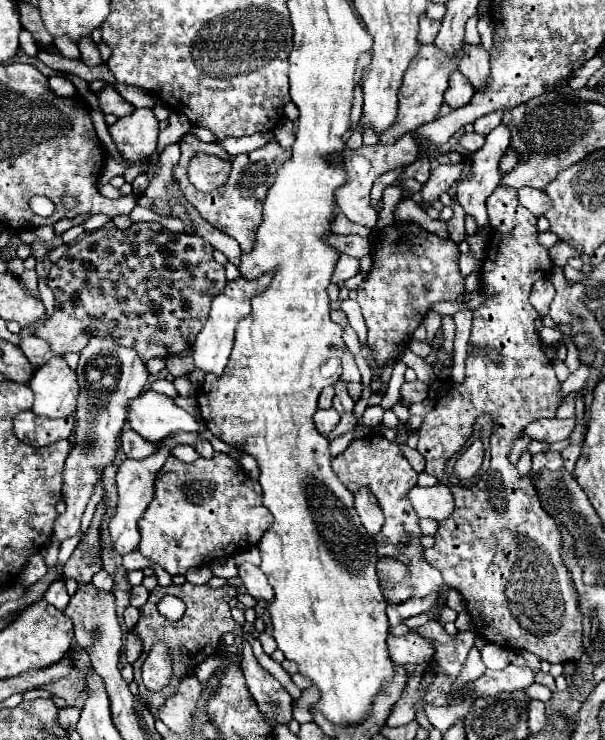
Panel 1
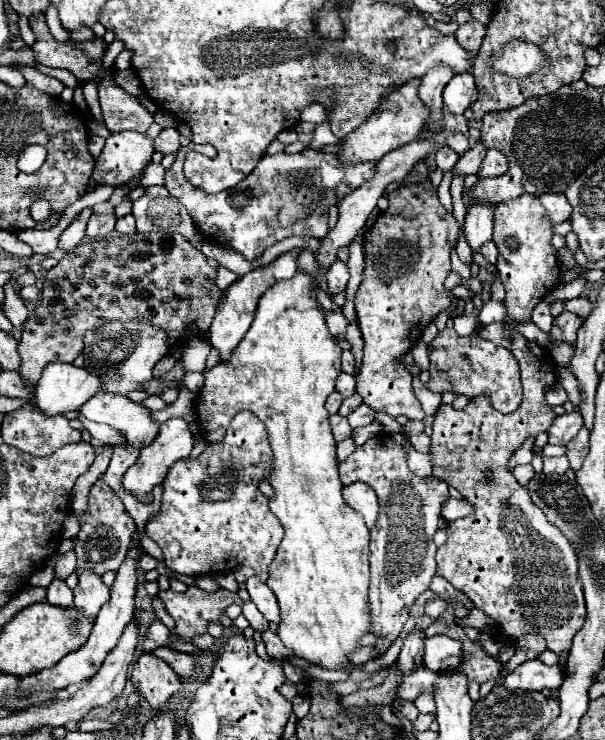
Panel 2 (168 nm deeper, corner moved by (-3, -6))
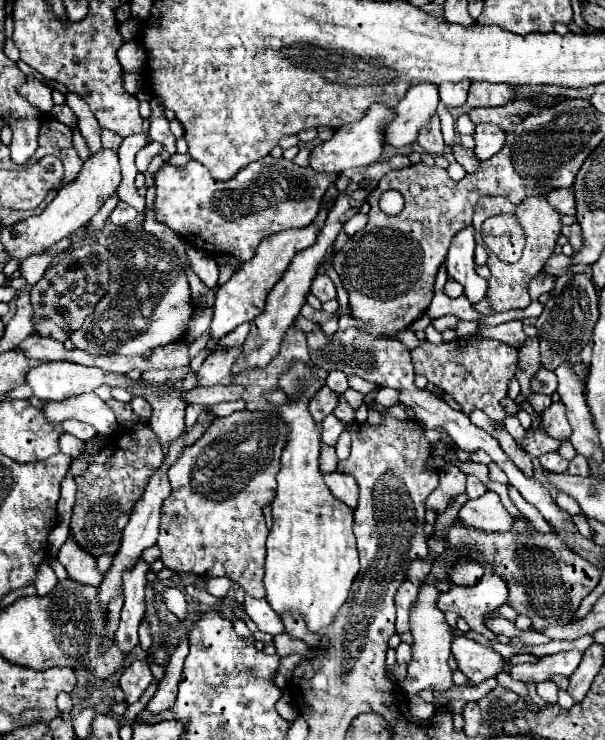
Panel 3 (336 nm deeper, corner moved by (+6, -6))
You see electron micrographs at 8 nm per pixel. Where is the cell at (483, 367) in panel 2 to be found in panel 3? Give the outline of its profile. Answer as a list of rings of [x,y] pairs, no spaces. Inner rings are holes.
[[[480,334],[440,344],[424,340],[422,346],[412,350],[412,362],[416,374],[426,376],[428,382],[448,392],[462,406],[464,414],[470,414],[478,408],[486,412],[490,420],[504,420],[506,410],[502,406],[502,398],[508,394],[508,382],[518,368],[516,348],[498,340],[482,338]]]

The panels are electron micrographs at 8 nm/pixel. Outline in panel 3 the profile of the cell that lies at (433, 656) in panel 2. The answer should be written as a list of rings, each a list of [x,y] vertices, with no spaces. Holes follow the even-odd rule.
[[[464,636],[454,638],[452,650],[458,670],[474,684],[492,678],[502,670],[502,656],[498,652]]]

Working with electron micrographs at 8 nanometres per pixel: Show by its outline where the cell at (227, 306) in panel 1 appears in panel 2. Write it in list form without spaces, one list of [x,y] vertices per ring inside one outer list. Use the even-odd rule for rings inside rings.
[[[295,248],[291,252],[285,252],[281,254],[275,262],[271,262],[269,266],[265,268],[259,268],[259,270],[253,270],[245,276],[241,276],[239,280],[235,280],[225,292],[223,292],[223,298],[217,306],[217,314],[215,314],[215,320],[209,328],[209,342],[213,348],[219,350],[219,358],[221,360],[227,360],[231,356],[231,350],[241,342],[241,338],[245,336],[245,332],[249,330],[253,318],[255,318],[255,310],[257,310],[257,302],[259,298],[263,296],[263,292],[267,292],[271,286],[275,286],[277,282],[281,280],[289,280],[297,274],[297,256],[303,252],[305,248]]]

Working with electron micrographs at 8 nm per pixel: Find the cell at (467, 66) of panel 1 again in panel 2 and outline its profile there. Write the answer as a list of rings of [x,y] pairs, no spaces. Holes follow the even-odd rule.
[[[469,20],[465,24],[459,26],[459,30],[455,32],[455,38],[459,40],[459,44],[469,50],[471,54],[477,54],[481,42],[483,42],[483,36],[485,36],[485,26],[477,20]]]

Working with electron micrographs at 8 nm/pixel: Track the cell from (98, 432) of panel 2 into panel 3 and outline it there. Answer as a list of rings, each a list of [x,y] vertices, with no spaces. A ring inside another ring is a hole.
[[[64,420],[62,428],[64,428],[64,432],[68,432],[68,434],[72,434],[72,436],[84,440],[84,442],[96,438],[96,434],[98,434],[90,424],[84,424],[84,422],[78,422],[78,420]]]

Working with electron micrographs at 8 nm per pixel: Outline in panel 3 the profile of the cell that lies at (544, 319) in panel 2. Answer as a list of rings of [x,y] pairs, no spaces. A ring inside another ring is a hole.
[[[526,338],[524,346],[520,348],[520,360],[518,360],[518,372],[516,378],[520,382],[521,393],[525,396],[531,394],[530,380],[540,368],[540,352],[538,352],[538,340]]]

